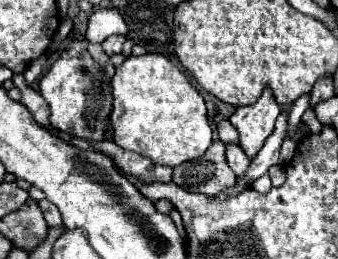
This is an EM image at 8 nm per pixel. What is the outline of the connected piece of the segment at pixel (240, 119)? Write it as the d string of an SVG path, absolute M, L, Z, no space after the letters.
M266 87L256 103L242 105L230 115L230 123L240 133L240 147L250 159L260 151L266 137L274 131L278 113L280 107L272 95L272 89Z

